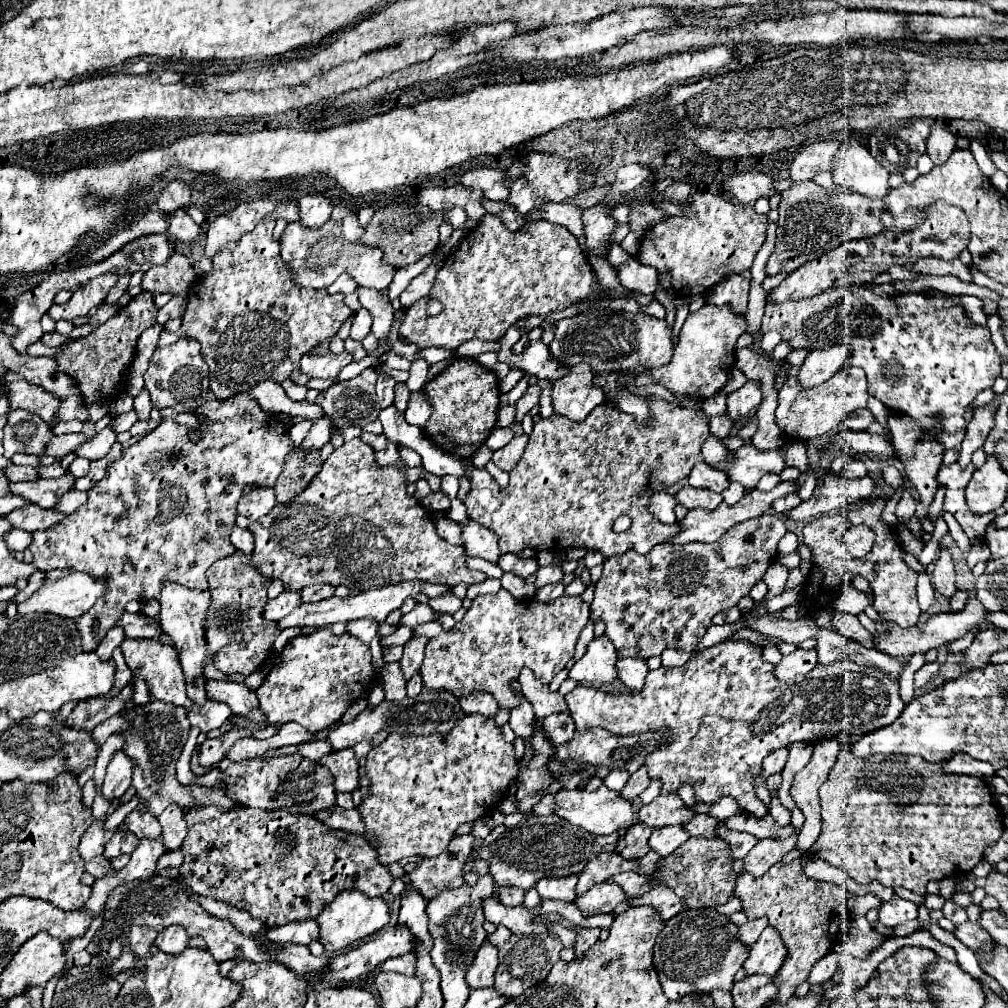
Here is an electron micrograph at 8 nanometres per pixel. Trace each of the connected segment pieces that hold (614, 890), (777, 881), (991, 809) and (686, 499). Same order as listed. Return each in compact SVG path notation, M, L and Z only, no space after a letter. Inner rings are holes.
M604 882L598 886L592 886L584 896L578 896L574 902L580 906L582 914L594 916L602 912L612 912L620 902L628 900L628 894L622 890L622 886L614 882Z
M794 860L790 864L774 864L768 872L762 876L752 876L750 872L742 870L736 886L736 896L742 900L742 910L748 916L748 920L756 920L766 916L770 926L778 930L782 936L788 956L778 970L778 974L772 978L778 986L778 994L774 998L776 1004L786 1004L792 996L798 984L802 984L812 966L824 958L848 932L852 914L848 910L848 890L834 882L818 882L804 874L802 860Z
M842 746L838 762L820 788L822 834L808 854L828 858L824 862L842 868L858 884L880 882L890 888L904 886L920 896L926 894L926 884L930 880L972 872L972 868L982 860L986 846L998 842L1002 836L1004 816L982 778L936 774L936 768L940 766L944 764L932 764L912 756L874 754L858 758L852 754L850 746ZM918 770L932 770L932 778L922 778L918 782Z
M684 486L678 494L676 494L678 502L682 506L686 506L688 510L692 508L706 508L706 510L714 510L720 502L722 502L722 496L712 492L712 490L706 490L706 488L692 488L692 486Z

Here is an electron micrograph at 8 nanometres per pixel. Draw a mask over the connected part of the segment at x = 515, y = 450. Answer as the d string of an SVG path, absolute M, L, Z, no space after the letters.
M526 434L512 438L504 448L500 448L500 450L494 452L492 462L494 462L500 470L510 472L510 470L518 464L518 460L522 458L522 452L524 452L526 442L528 442L528 436L526 436Z

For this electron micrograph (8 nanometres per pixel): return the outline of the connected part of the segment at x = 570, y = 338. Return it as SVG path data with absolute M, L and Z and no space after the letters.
M590 308L584 310L572 318L564 318L556 324L554 340L548 346L550 354L566 364L566 366L576 366L580 362L588 364L596 374L598 372L610 372L610 370L620 370L620 372L630 372L636 366L646 366L646 368L658 368L670 362L672 358L672 328L664 320L658 320L648 314L630 314L624 310L610 310L610 308Z

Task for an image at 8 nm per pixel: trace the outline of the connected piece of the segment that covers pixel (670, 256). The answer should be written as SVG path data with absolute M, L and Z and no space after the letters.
M712 192L694 194L686 206L690 208L688 216L670 216L644 234L638 260L656 268L660 274L670 272L674 292L680 296L704 294L714 286L714 278L750 270L766 238L768 216L756 214L750 204L726 202Z

